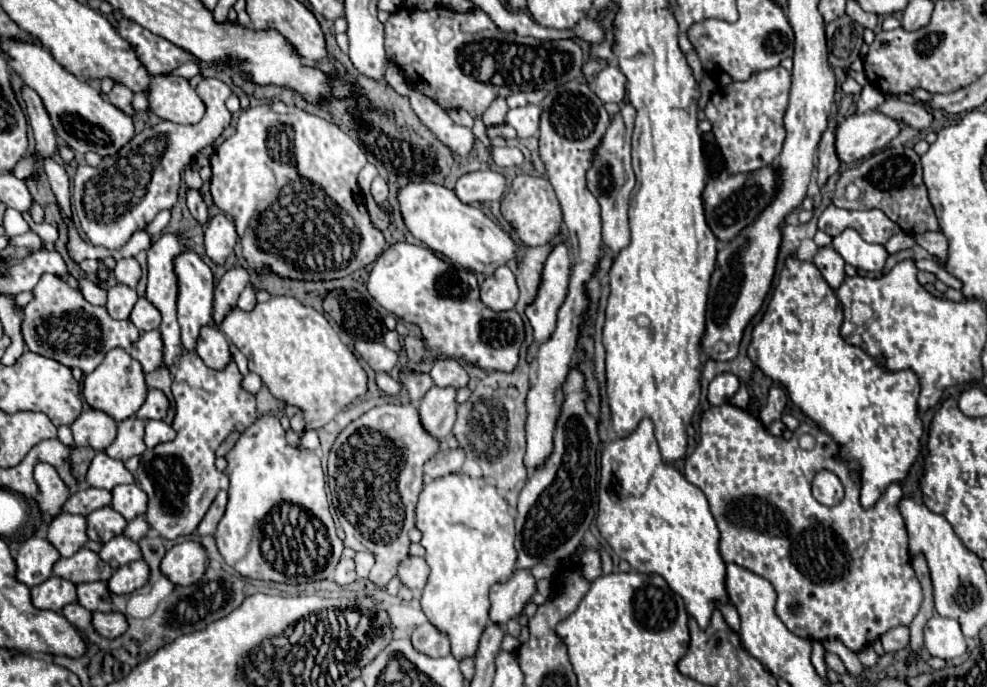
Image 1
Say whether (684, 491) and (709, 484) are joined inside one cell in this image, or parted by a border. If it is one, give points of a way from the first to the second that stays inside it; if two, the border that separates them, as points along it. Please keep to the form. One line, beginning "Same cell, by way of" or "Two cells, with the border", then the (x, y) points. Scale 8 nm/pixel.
Two cells, with the border (683, 474), (688, 482), (697, 486), (706, 495), (710, 512), (714, 516), (721, 534), (719, 549), (724, 562), (727, 562)

